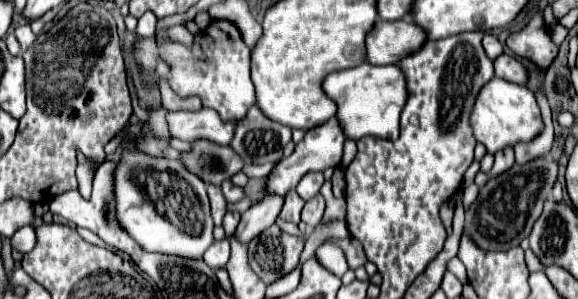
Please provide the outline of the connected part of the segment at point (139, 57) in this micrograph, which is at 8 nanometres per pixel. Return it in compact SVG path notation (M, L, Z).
M212 20L202 32L194 34L192 46L172 40L160 44L156 42L156 36L138 38L132 54L146 88L160 84L160 76L156 72L156 60L160 58L168 66L170 88L180 98L198 96L202 100L202 106L216 110L224 122L242 120L246 116L246 110L256 102L254 84L250 80L250 48L244 44L236 24L230 20Z

